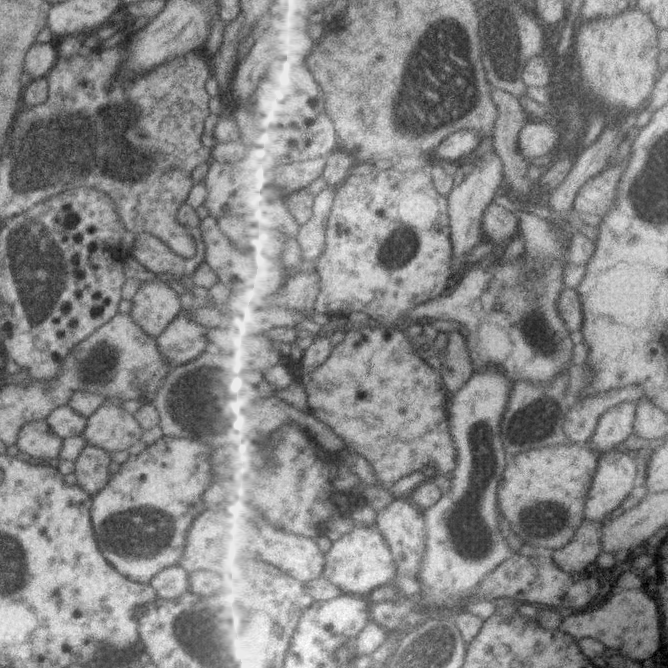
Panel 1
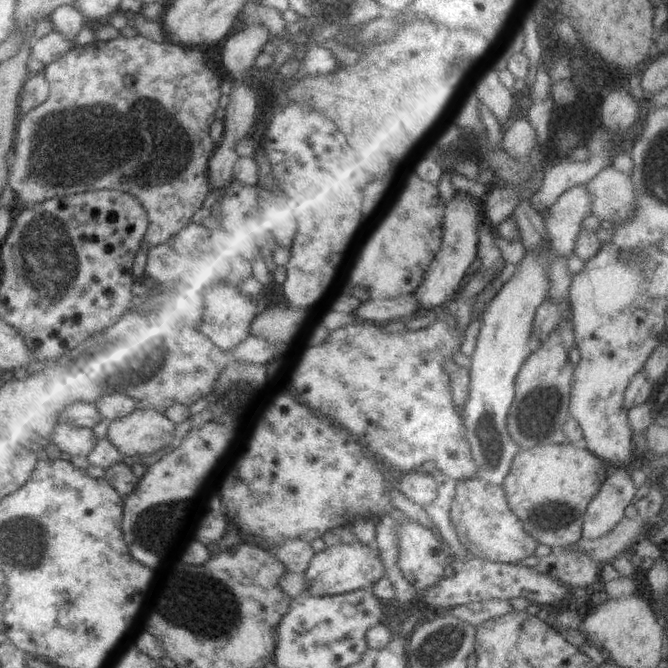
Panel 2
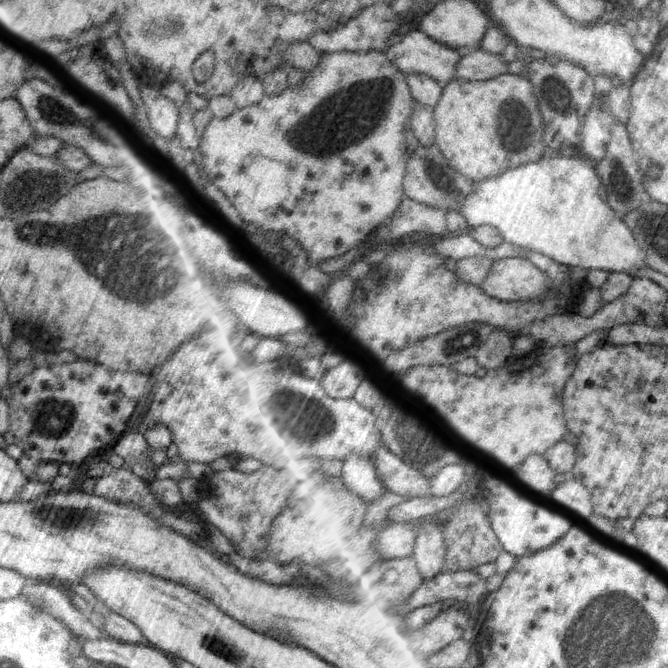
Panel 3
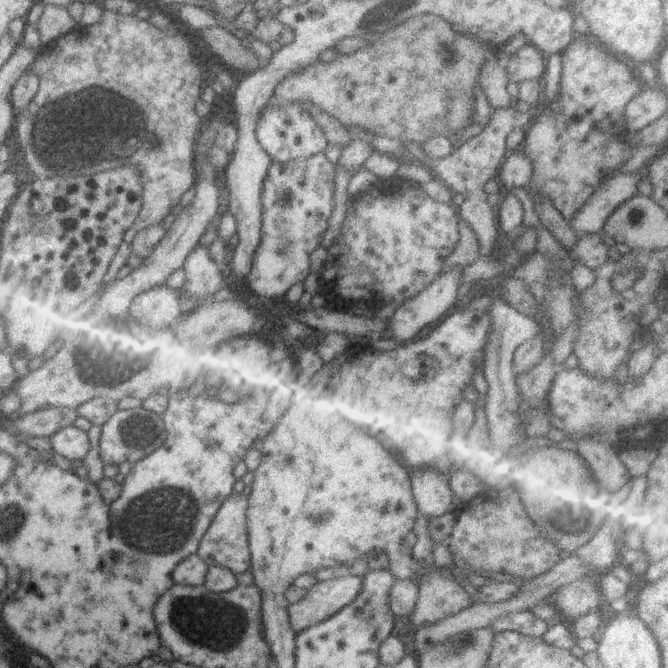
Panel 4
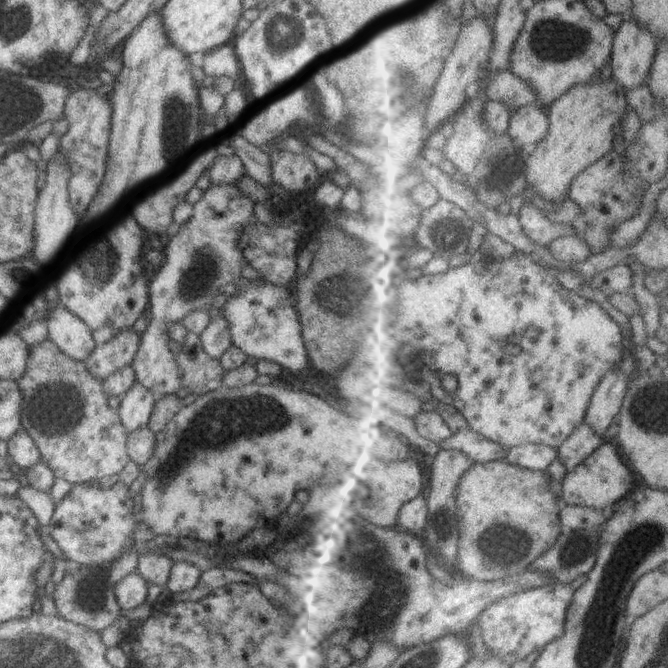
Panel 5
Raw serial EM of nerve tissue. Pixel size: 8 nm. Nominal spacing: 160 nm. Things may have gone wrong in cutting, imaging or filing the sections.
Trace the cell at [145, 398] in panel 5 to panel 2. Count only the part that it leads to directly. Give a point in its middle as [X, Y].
[227, 310]

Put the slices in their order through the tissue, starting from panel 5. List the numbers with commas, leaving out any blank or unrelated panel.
5, 3, 1, 2, 4

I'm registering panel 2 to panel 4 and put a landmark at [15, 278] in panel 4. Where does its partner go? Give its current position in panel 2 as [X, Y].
[28, 290]

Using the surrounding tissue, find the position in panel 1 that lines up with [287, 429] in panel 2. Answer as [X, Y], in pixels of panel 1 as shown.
[303, 439]

